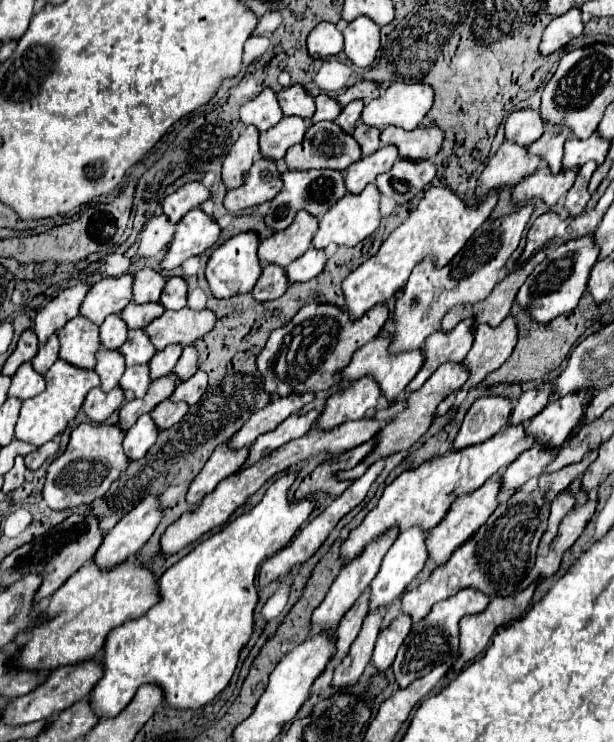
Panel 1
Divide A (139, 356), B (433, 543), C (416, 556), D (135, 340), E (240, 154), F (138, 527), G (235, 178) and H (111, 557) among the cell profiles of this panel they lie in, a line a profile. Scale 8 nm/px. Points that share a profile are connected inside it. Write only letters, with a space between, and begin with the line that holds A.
A D
B
C
E G
F H

